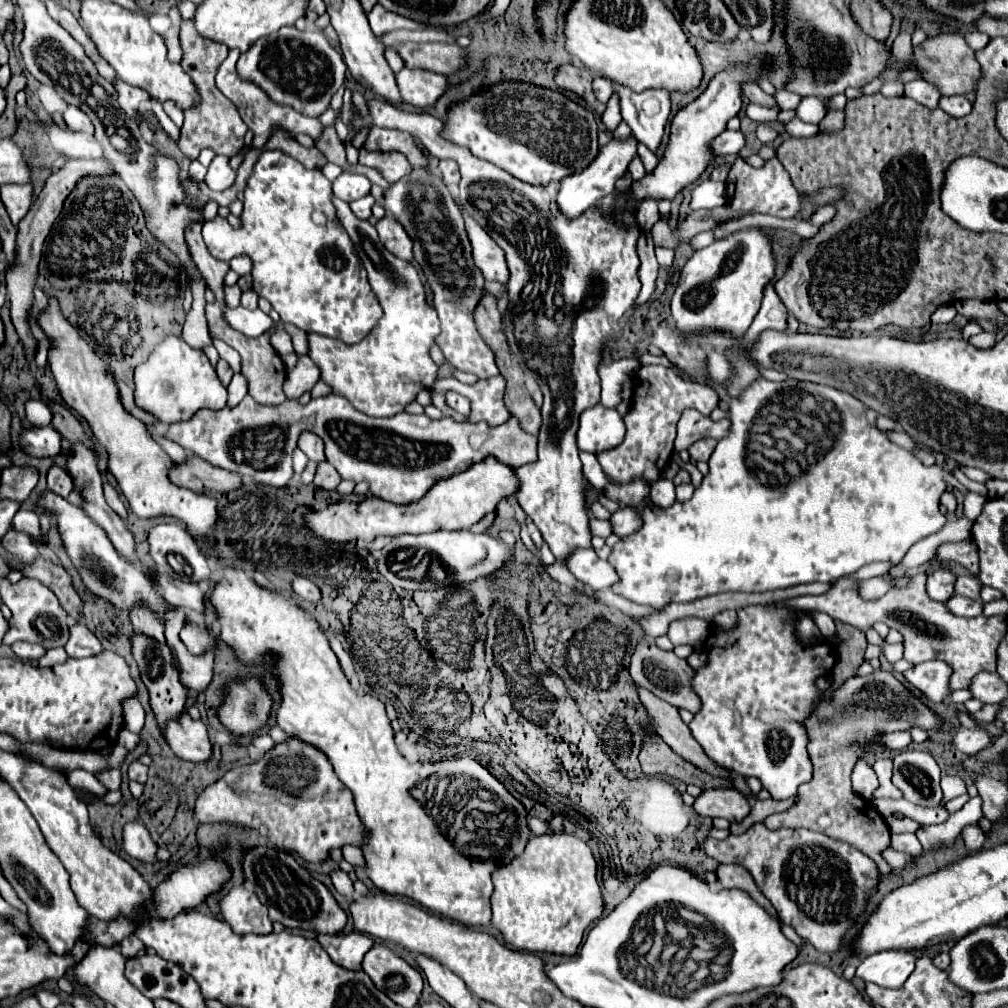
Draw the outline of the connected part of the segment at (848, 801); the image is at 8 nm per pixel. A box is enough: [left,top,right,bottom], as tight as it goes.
[764,670,944,874]

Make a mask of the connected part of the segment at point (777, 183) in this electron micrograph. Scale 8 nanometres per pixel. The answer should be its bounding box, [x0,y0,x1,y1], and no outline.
[726,156,802,218]

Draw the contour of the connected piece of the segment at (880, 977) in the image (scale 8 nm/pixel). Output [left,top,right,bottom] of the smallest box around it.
[856,950,916,988]

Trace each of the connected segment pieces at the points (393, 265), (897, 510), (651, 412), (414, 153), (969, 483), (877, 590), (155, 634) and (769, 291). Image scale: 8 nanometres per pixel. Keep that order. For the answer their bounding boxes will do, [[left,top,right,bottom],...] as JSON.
[[308,196,440,416],[608,379,952,610],[598,366,718,486],[364,126,428,168],[952,470,988,494],[860,578,892,600],[130,604,164,642],[740,284,786,346]]

